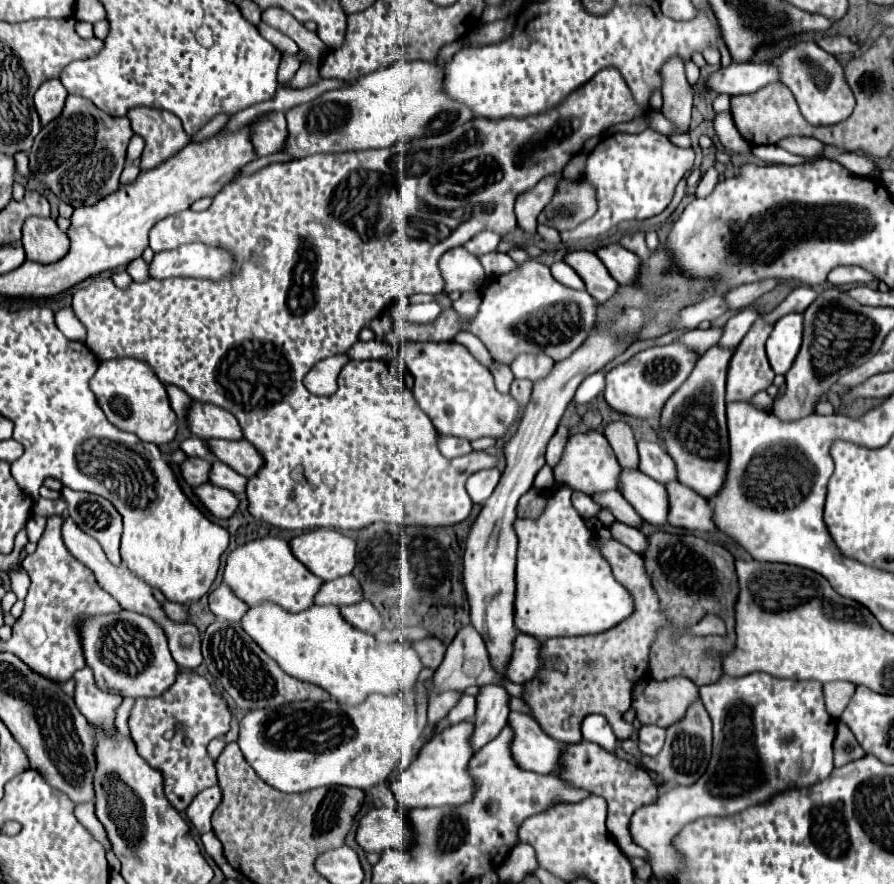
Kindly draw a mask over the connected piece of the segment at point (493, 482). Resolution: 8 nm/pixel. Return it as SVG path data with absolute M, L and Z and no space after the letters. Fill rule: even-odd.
M489 468L489 470L471 474L467 478L467 492L469 492L471 500L475 504L485 504L485 500L491 496L493 488L497 486L499 478L501 478L501 472L497 468Z

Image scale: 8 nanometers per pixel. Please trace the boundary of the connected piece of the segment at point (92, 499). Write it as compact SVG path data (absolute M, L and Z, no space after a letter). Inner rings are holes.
M67 486L61 488L61 494L67 502L67 514L73 518L73 522L83 532L97 538L107 558L119 566L121 564L121 556L119 556L121 516L115 510L115 506L107 498L89 492L77 492Z

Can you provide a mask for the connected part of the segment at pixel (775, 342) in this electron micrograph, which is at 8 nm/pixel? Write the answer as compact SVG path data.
M803 314L781 316L767 340L767 358L776 375L785 375L795 362L803 340Z

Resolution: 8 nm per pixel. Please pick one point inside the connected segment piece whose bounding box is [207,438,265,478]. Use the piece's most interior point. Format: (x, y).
(241, 456)

